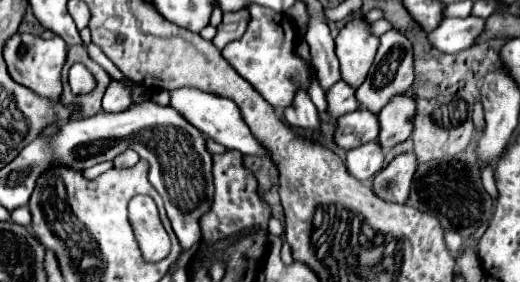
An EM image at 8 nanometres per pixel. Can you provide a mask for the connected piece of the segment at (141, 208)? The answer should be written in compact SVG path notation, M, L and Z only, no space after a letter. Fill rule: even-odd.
M134 197L128 205L128 221L146 261L156 263L168 256L171 242L160 223L159 212L156 211L152 197Z

